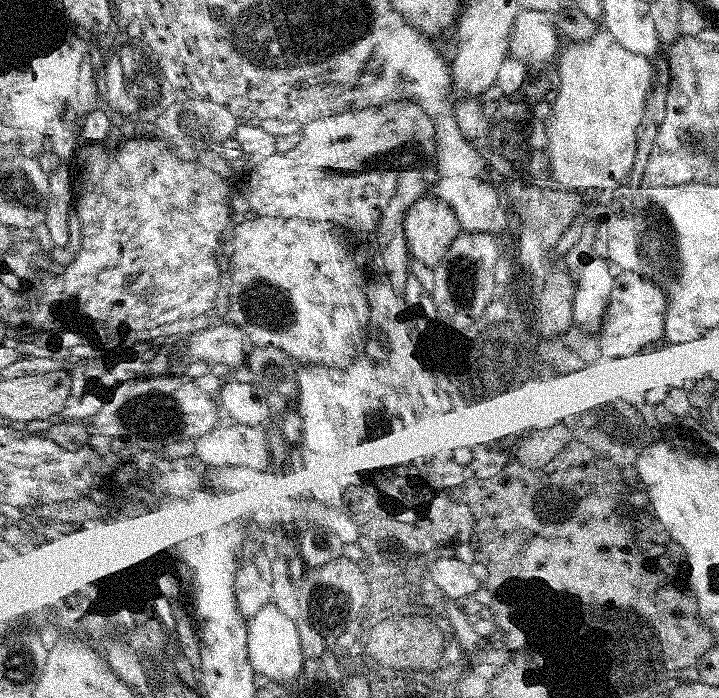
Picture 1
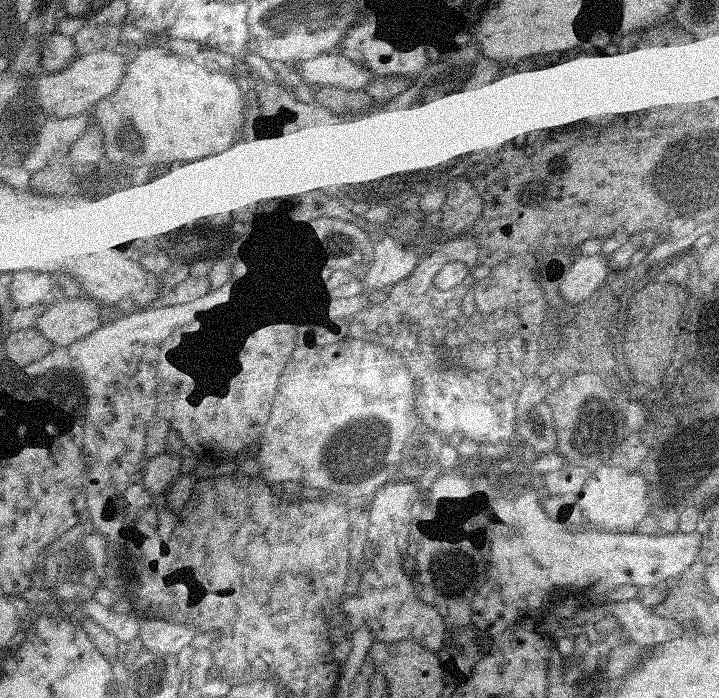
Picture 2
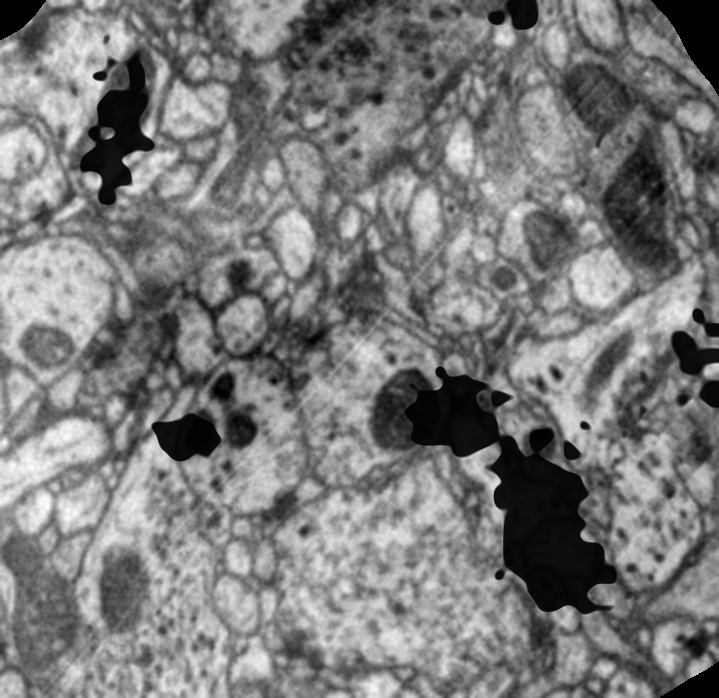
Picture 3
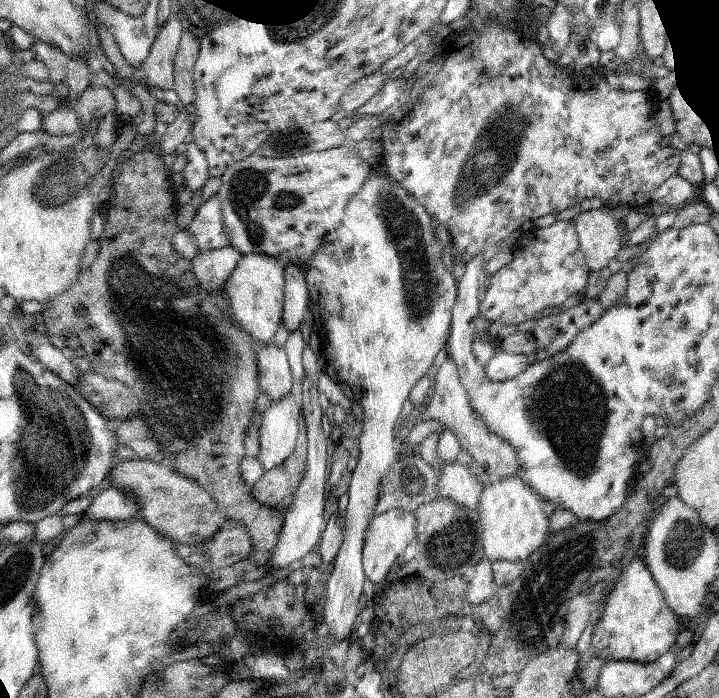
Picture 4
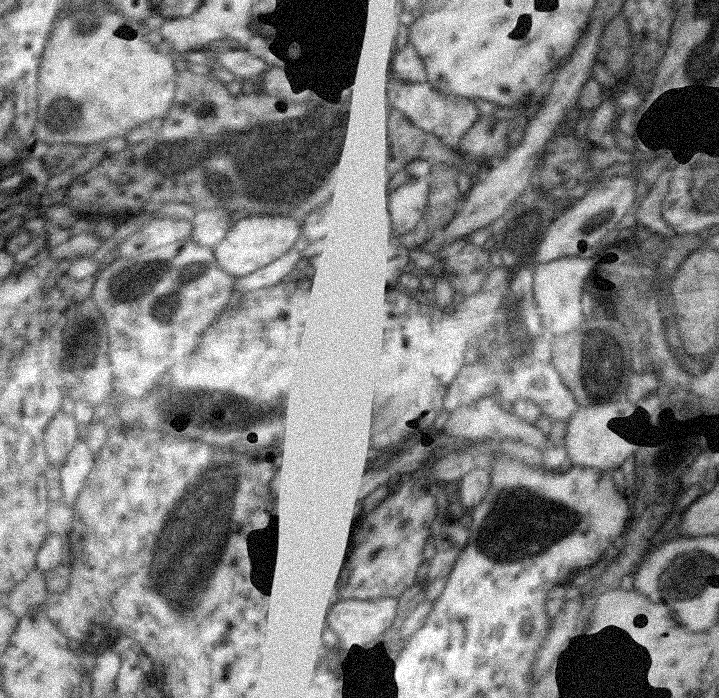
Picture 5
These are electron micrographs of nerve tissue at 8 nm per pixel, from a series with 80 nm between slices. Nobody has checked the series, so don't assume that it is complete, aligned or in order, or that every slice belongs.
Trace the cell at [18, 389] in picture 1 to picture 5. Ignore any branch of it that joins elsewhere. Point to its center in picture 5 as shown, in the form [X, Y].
[362, 623]

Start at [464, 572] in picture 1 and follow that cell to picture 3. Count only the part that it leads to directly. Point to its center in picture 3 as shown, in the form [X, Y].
[458, 156]

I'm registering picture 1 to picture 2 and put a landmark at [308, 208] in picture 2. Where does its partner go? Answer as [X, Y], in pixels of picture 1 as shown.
[504, 238]

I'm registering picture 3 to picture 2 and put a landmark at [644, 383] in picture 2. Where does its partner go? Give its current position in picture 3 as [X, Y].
[559, 175]

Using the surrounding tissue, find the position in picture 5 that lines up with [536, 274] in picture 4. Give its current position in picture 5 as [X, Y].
[389, 544]

